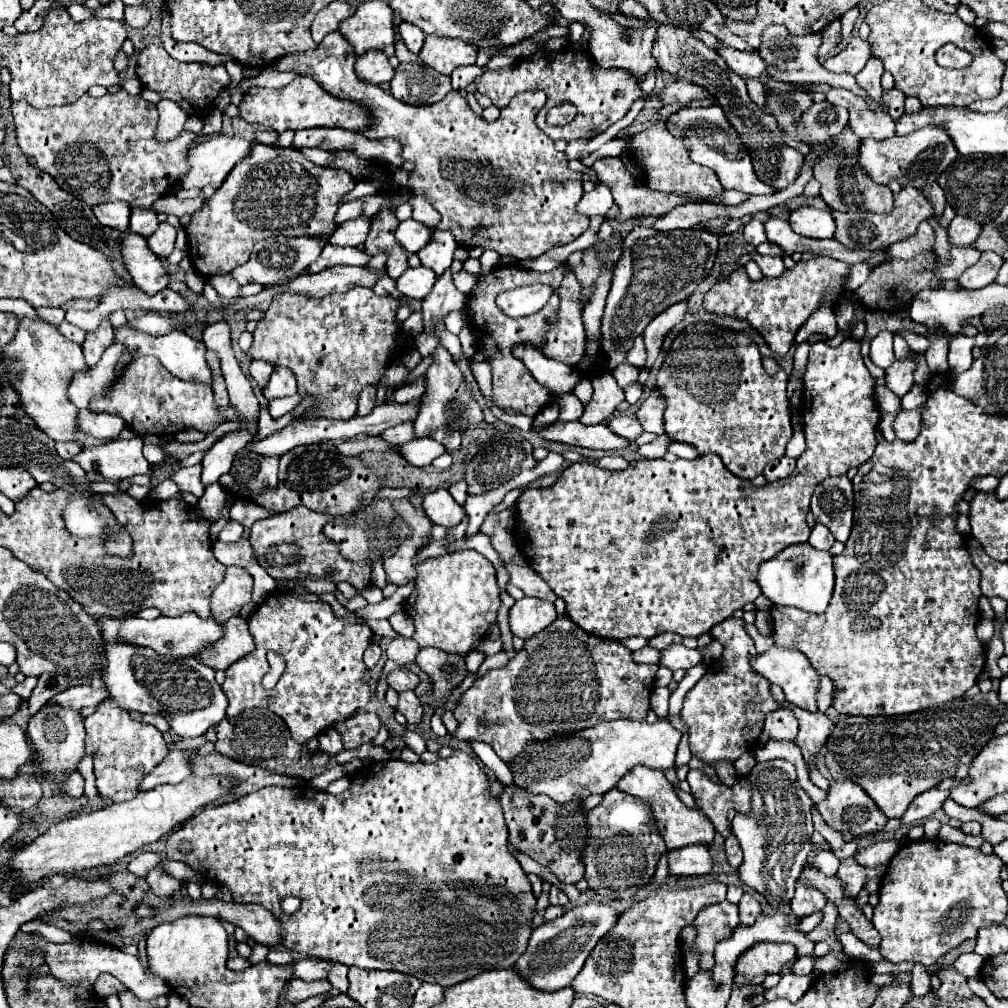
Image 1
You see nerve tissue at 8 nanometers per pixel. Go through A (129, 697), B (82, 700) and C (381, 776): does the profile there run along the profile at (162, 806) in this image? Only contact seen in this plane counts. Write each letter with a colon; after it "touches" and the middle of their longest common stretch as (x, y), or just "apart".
A: apart
B: apart
C: touches (191, 817)

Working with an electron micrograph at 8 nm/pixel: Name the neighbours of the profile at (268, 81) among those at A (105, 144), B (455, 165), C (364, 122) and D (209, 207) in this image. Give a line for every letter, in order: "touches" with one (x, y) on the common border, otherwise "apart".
A: apart
B: touches (285, 71)
C: touches (271, 88)
D: apart

